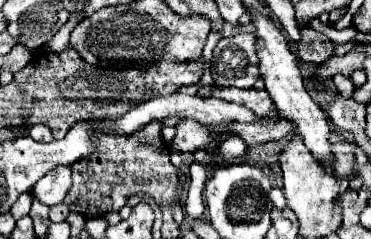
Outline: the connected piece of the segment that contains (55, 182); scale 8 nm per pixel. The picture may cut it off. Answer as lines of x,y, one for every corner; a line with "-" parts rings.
67,166
53,168
43,178
39,178
39,182
33,186
35,196
47,206
61,204
69,188
71,188
71,168

